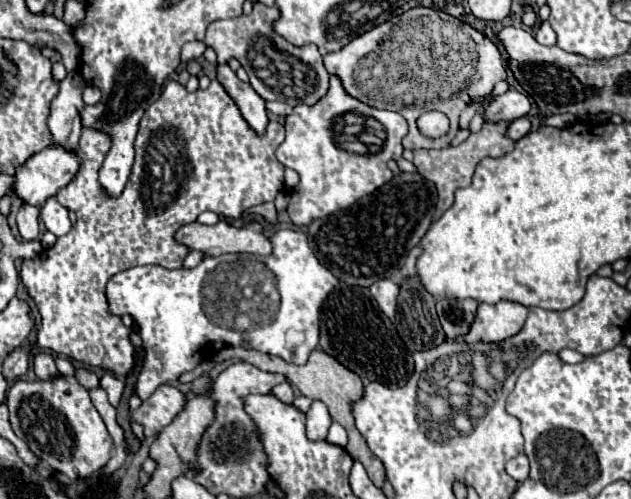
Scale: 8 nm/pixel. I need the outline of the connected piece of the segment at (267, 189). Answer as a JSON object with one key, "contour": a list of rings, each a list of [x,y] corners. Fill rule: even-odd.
{"contour":[[[168,81],[160,99],[148,107],[140,121],[134,143],[136,161],[128,183],[118,197],[110,197],[98,181],[98,171],[112,147],[112,139],[104,131],[84,129],[78,149],[82,159],[80,171],[72,183],[56,193],[56,199],[74,211],[78,221],[68,235],[58,237],[58,241],[36,259],[26,259],[20,269],[22,283],[42,315],[38,347],[104,367],[116,375],[126,375],[134,365],[132,331],[108,309],[108,279],[136,265],[180,269],[188,249],[174,241],[178,227],[196,221],[202,211],[214,211],[224,219],[238,219],[244,209],[274,201],[276,193],[284,187],[284,165],[274,155],[282,141],[284,125],[280,121],[268,121],[266,131],[262,135],[256,133],[218,81],[212,81],[206,91],[198,89],[194,93],[188,93],[176,81]],[[150,139],[152,149],[160,151],[164,147],[164,171],[180,173],[182,181],[176,183],[176,187],[184,187],[172,203],[156,209],[148,207],[142,197],[146,147]]]}

